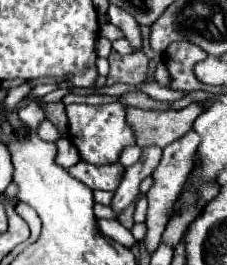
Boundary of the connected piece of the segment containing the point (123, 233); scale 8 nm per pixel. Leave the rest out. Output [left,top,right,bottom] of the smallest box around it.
[98,219,134,247]

